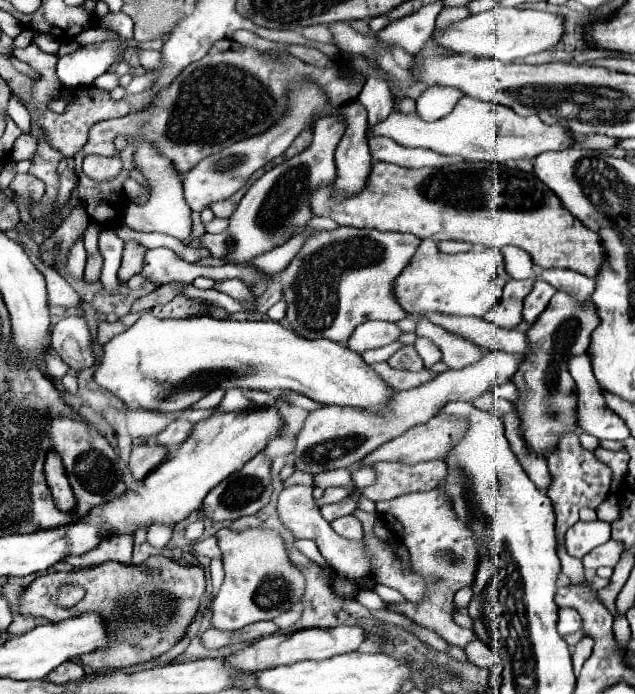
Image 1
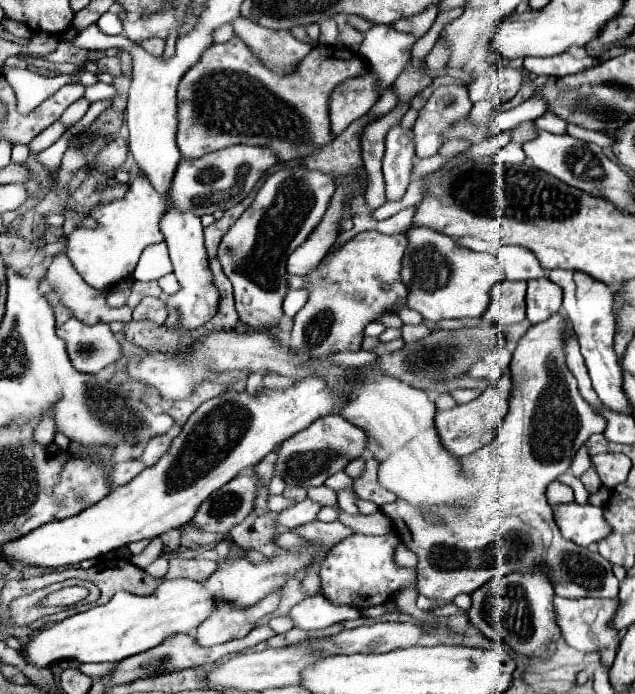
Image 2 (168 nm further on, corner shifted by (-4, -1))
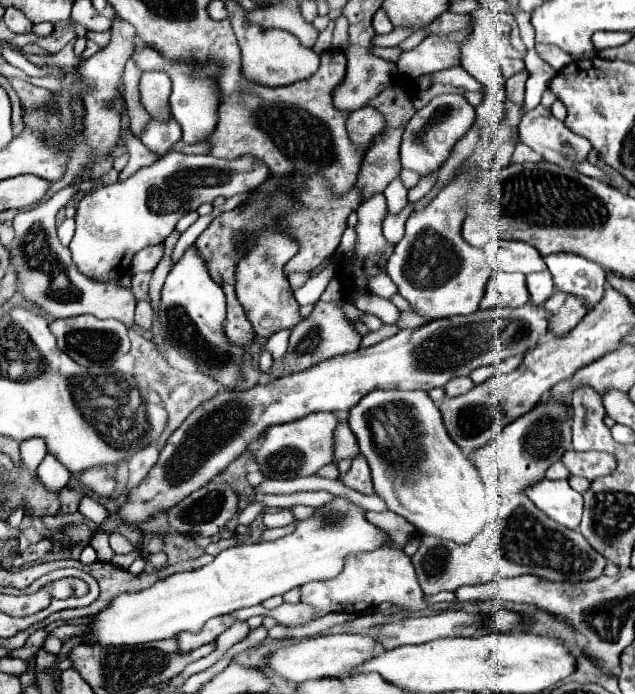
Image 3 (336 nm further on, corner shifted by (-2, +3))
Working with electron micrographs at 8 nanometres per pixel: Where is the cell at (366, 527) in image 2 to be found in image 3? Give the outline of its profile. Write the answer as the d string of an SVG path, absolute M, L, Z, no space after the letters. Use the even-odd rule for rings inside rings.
M297 491L287 495L263 495L255 493L253 501L263 503L267 507L293 507L293 505L309 505L309 507L321 507L327 505L333 499L329 491Z

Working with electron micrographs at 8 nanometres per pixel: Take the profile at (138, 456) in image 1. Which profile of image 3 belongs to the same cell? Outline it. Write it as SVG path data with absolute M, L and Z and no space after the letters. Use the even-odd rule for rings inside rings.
M89 469L81 473L81 483L97 497L109 497L115 489L115 469Z

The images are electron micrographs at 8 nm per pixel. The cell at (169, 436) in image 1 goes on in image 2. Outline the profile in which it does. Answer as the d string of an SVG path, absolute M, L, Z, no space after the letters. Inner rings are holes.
M173 433L155 435L155 437L147 443L147 447L145 447L143 455L141 455L141 461L143 461L145 465L153 465L153 463L157 463L157 461L163 457L163 453L169 449L171 441L173 441Z

